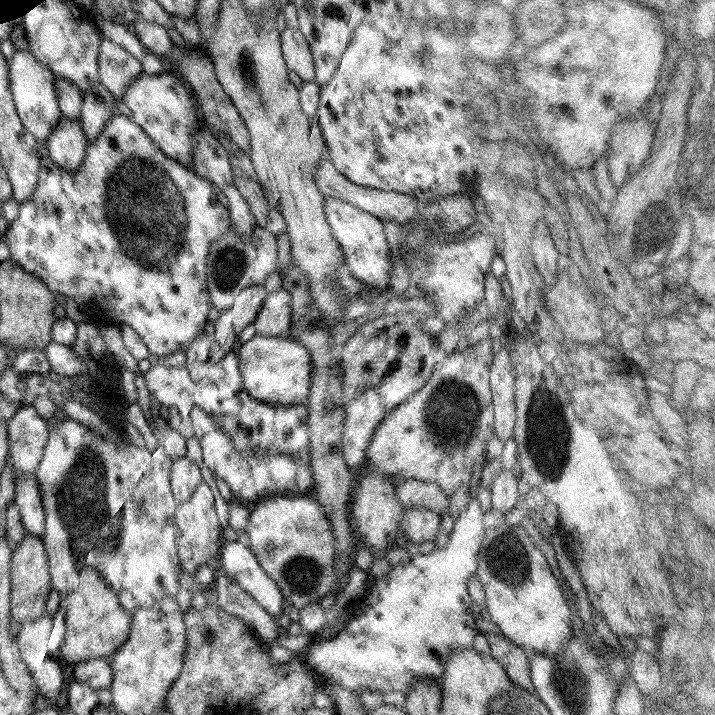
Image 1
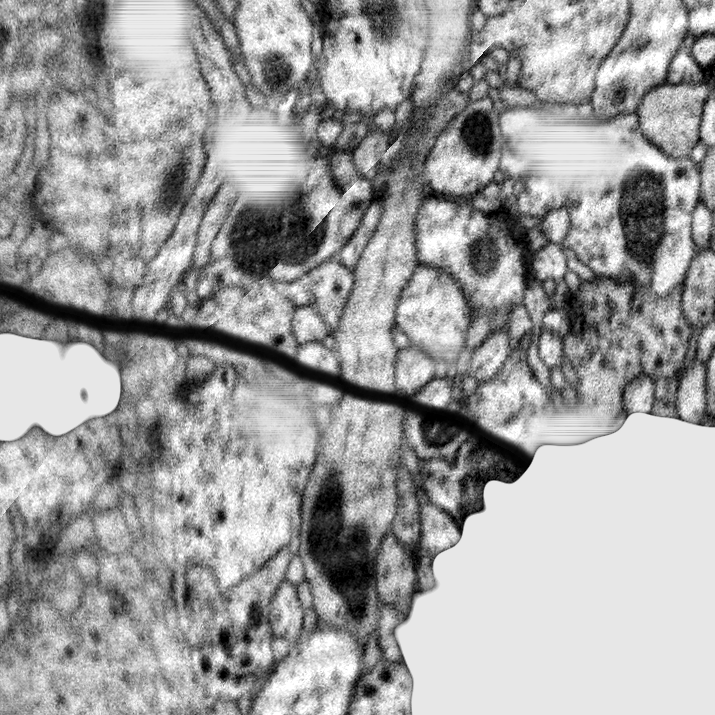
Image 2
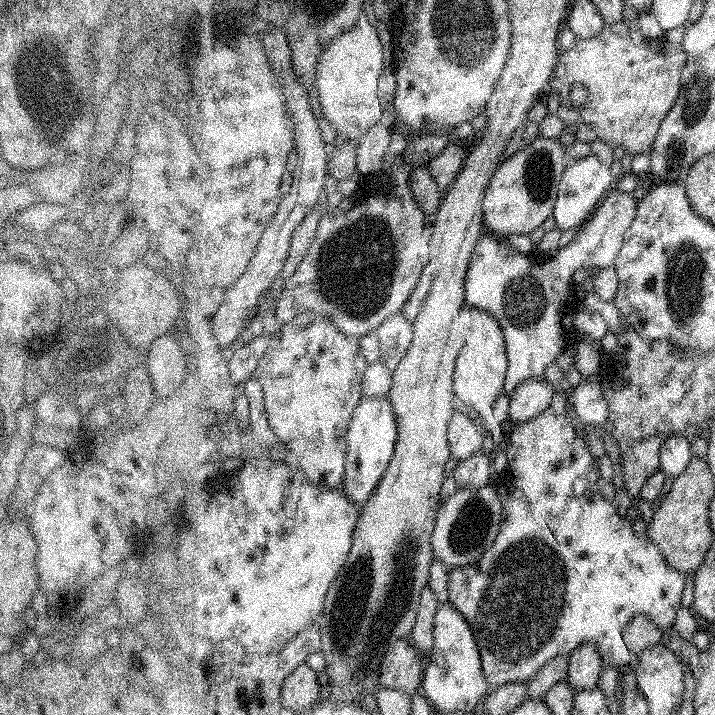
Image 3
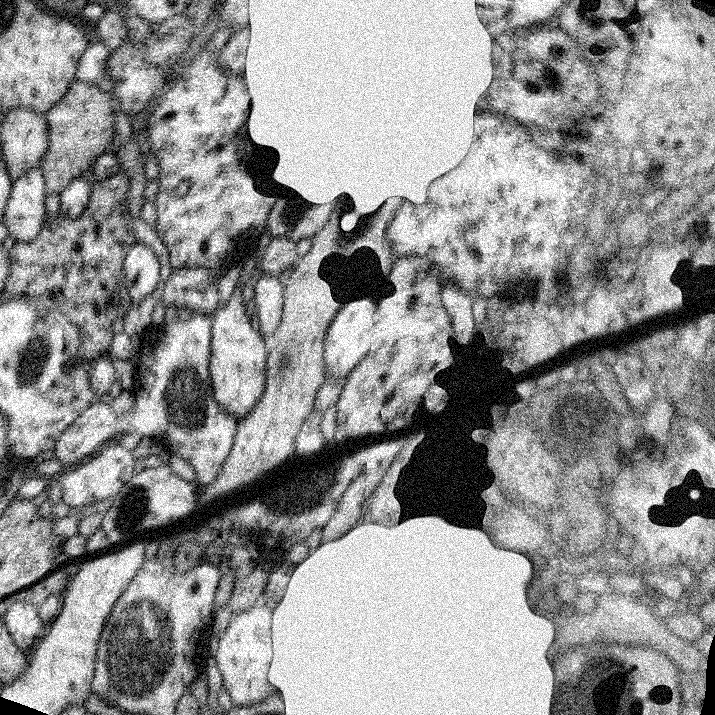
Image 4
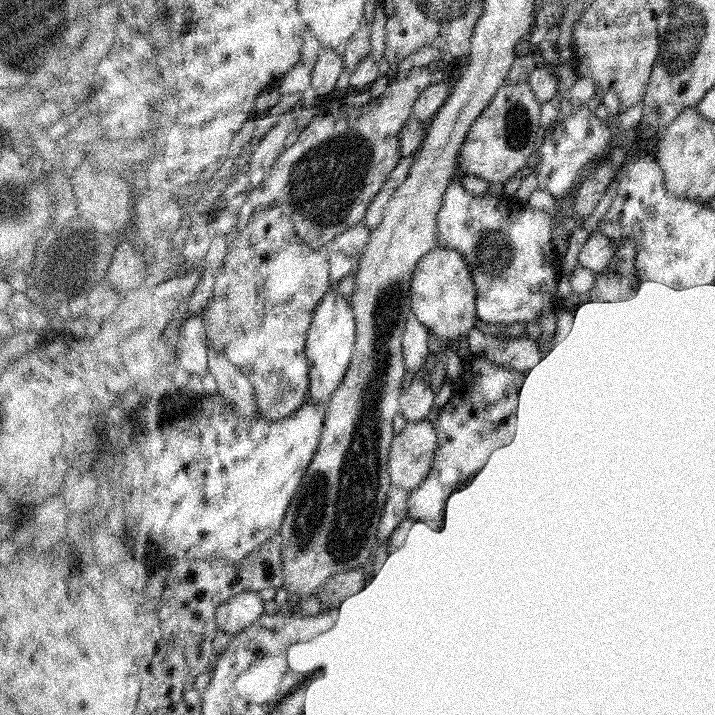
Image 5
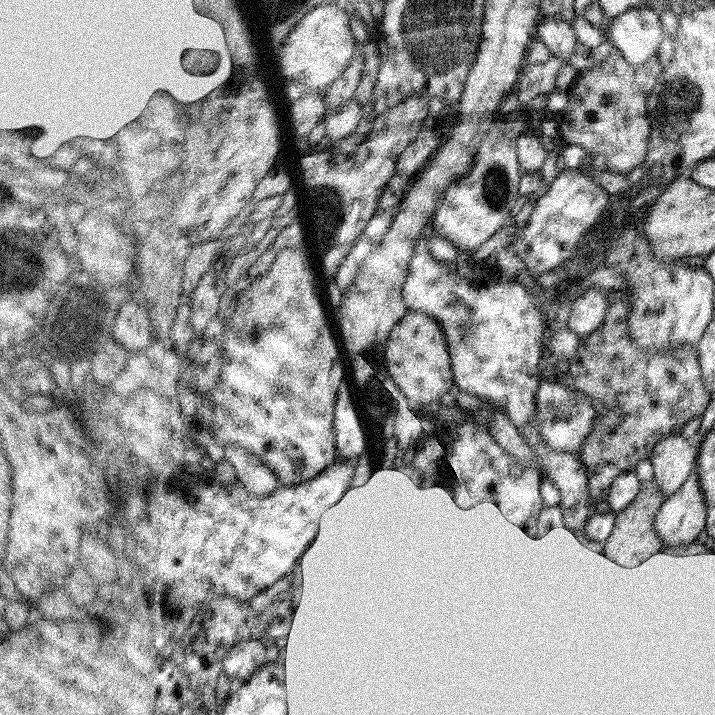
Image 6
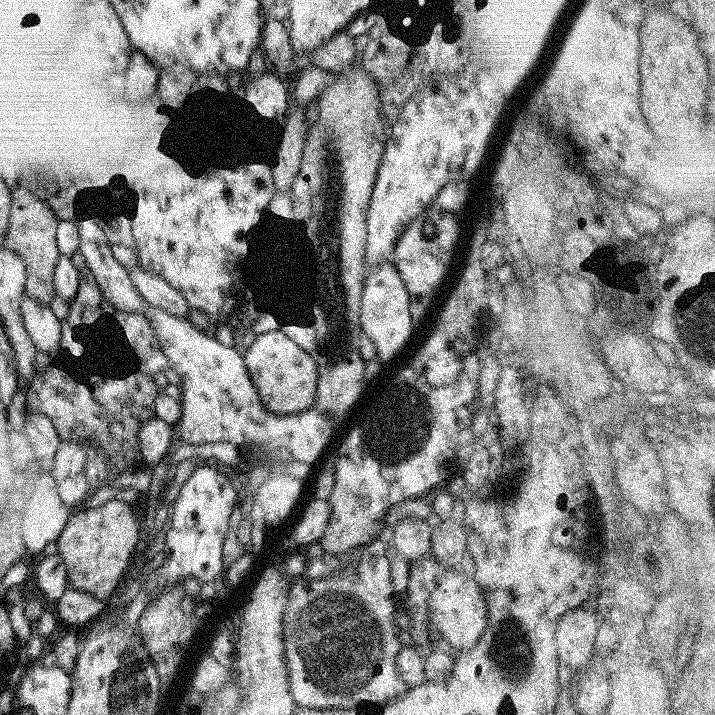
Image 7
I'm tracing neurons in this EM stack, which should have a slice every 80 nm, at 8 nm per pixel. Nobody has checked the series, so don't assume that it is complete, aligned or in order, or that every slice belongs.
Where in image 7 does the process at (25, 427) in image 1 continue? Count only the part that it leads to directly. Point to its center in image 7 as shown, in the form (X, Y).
(42, 438)

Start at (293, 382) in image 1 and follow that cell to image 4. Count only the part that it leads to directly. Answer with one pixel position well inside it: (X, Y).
(236, 368)

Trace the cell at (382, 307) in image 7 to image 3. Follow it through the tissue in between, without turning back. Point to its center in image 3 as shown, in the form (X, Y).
(374, 433)

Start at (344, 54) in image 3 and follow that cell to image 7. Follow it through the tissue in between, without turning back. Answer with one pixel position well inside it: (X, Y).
(454, 606)

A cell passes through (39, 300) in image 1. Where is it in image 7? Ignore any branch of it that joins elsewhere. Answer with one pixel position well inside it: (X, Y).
(30, 231)

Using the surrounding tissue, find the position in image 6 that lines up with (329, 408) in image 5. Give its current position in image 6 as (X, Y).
(349, 478)

